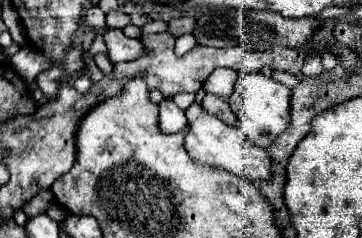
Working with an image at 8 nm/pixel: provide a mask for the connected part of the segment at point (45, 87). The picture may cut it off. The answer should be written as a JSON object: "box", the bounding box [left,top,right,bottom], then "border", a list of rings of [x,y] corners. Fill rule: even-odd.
{"box":[36,67,64,99],"border":[[[52,67],[50,71],[40,73],[40,77],[36,79],[36,81],[38,81],[38,85],[40,85],[40,89],[44,91],[44,95],[46,95],[48,99],[54,99],[56,91],[58,91],[58,87],[60,87],[58,79],[60,79],[62,75],[64,75],[64,73],[62,73],[58,67]]]}

